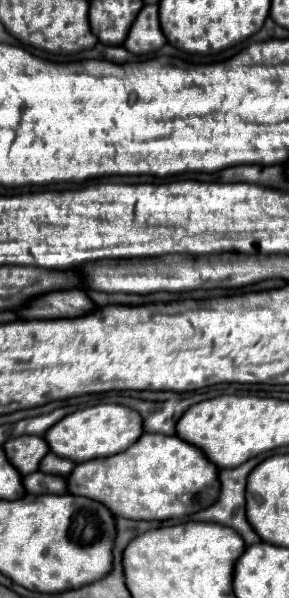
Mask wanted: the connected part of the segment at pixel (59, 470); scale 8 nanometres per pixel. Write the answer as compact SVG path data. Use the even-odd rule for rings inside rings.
M53 452L45 454L45 458L39 464L39 470L45 474L55 474L55 476L67 476L73 470L73 462L67 458L57 458Z

